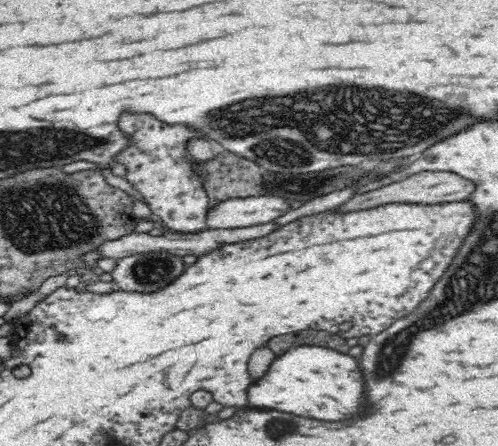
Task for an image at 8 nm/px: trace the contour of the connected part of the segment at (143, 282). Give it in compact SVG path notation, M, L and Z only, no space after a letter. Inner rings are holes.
M140 252L116 259L112 279L122 290L158 290L176 278L184 263L182 258L168 252Z

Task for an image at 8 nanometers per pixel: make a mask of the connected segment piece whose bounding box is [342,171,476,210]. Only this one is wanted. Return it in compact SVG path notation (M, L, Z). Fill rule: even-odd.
M422 171L413 175L409 175L405 179L378 188L374 192L364 192L364 194L356 194L354 198L350 198L346 204L342 204L344 210L358 210L358 208L370 208L370 206L378 206L384 202L454 202L454 200L466 200L470 198L470 194L476 190L476 184L472 180L468 180L454 172L450 171Z

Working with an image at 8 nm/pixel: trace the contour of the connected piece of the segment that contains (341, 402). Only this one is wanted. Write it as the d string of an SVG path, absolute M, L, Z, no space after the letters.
M298 346L276 356L266 374L248 386L247 394L250 406L262 406L320 420L342 420L360 410L362 376L356 360L344 353L320 346Z

